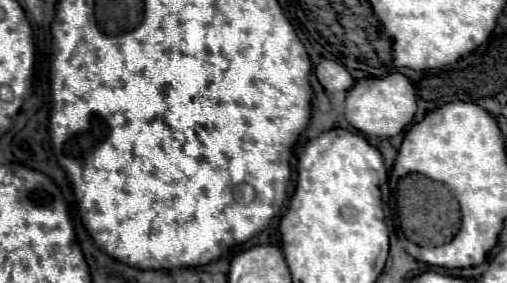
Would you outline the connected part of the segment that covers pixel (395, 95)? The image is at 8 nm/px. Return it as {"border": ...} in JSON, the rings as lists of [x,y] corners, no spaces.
{"border":[[[393,71],[385,77],[365,77],[357,81],[345,99],[345,119],[361,133],[375,137],[395,137],[411,121],[417,111],[415,105],[415,87],[399,71]]]}

